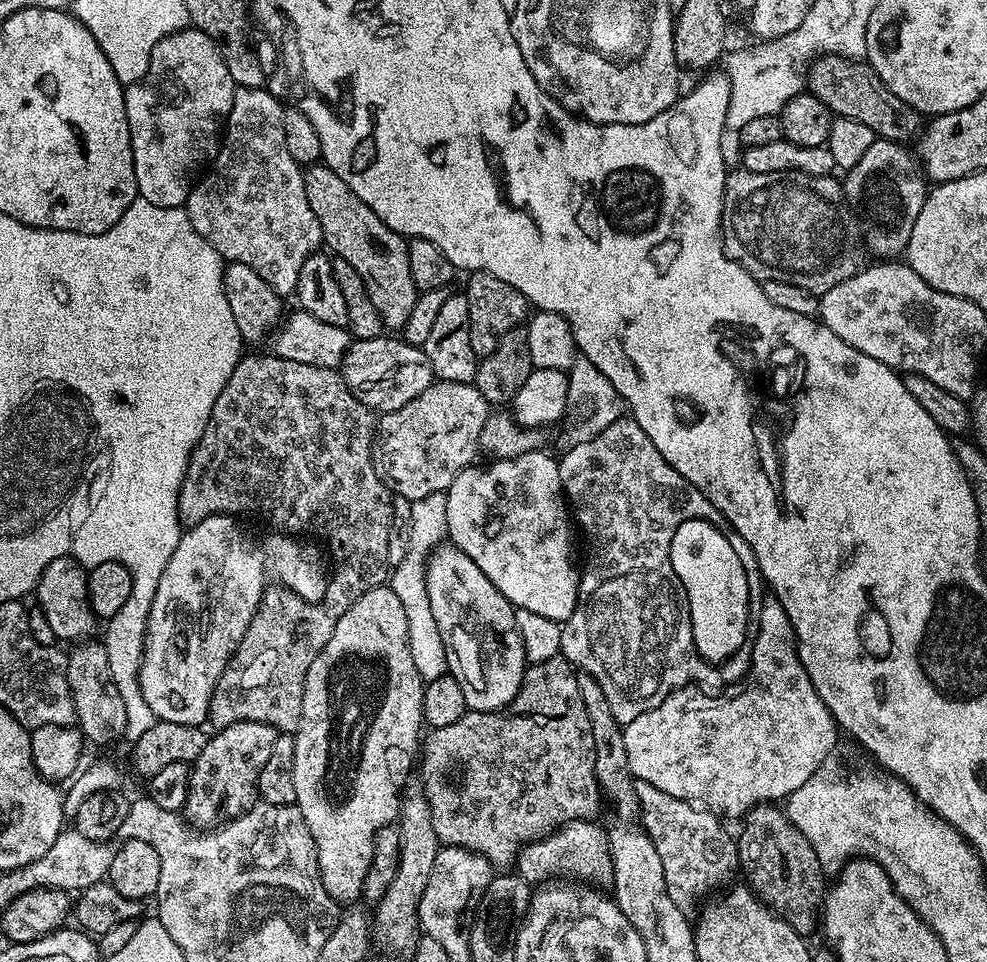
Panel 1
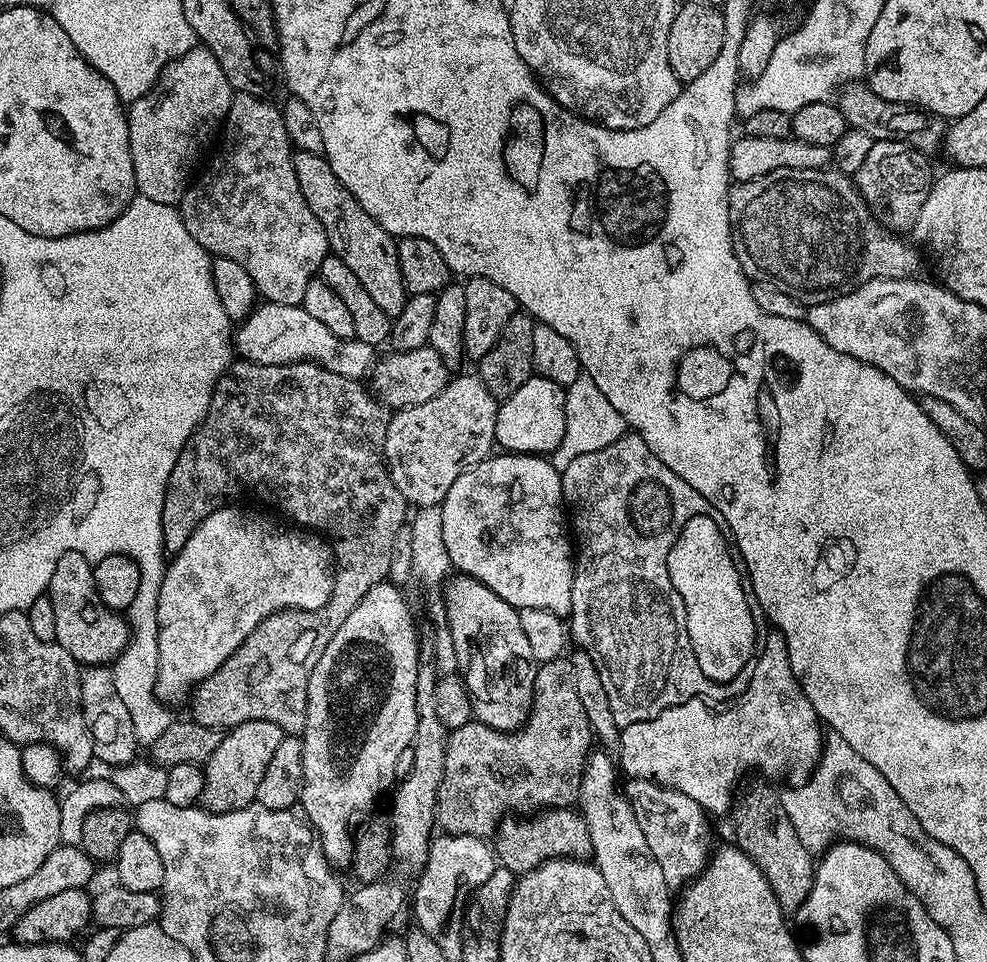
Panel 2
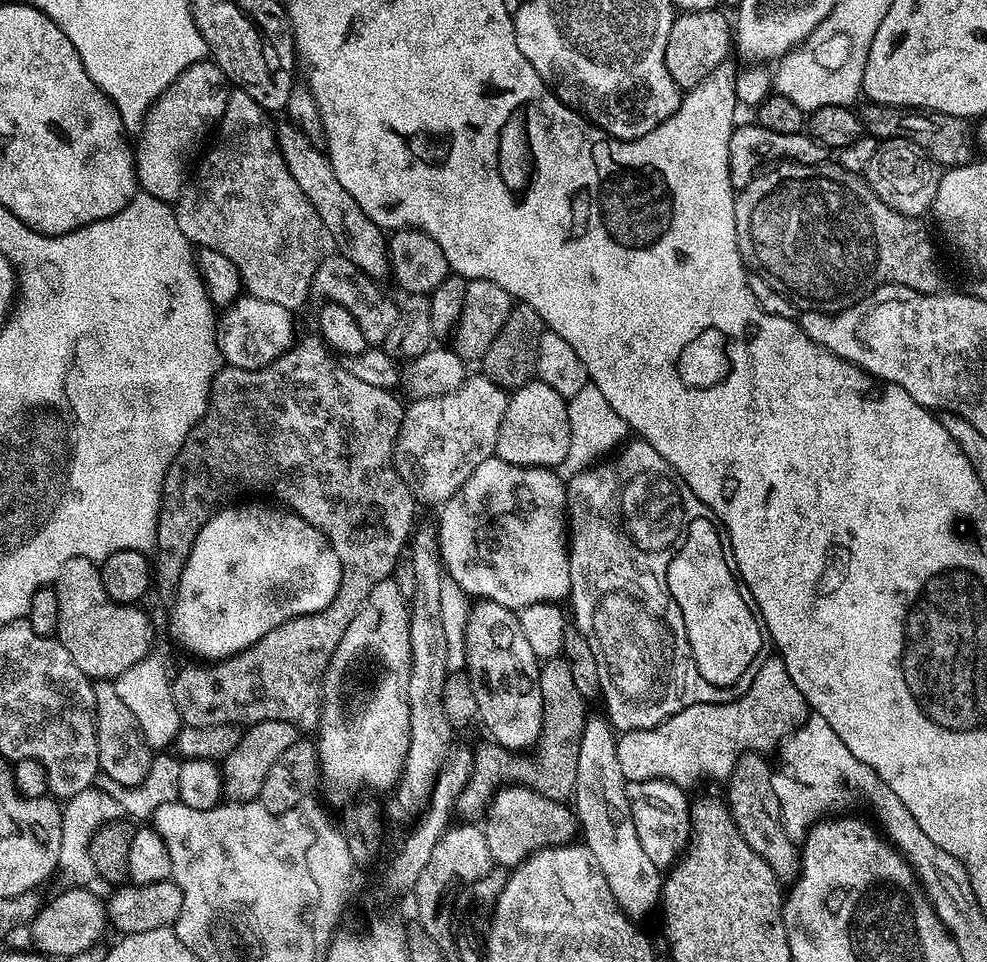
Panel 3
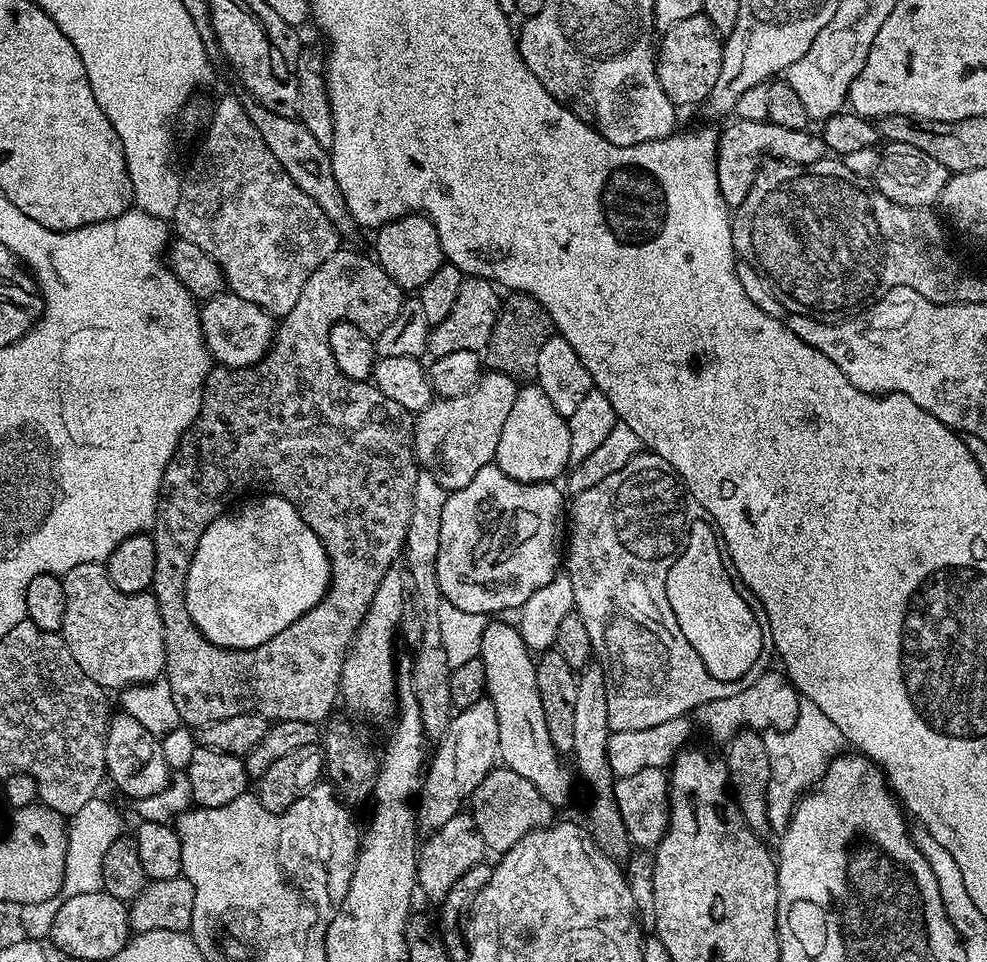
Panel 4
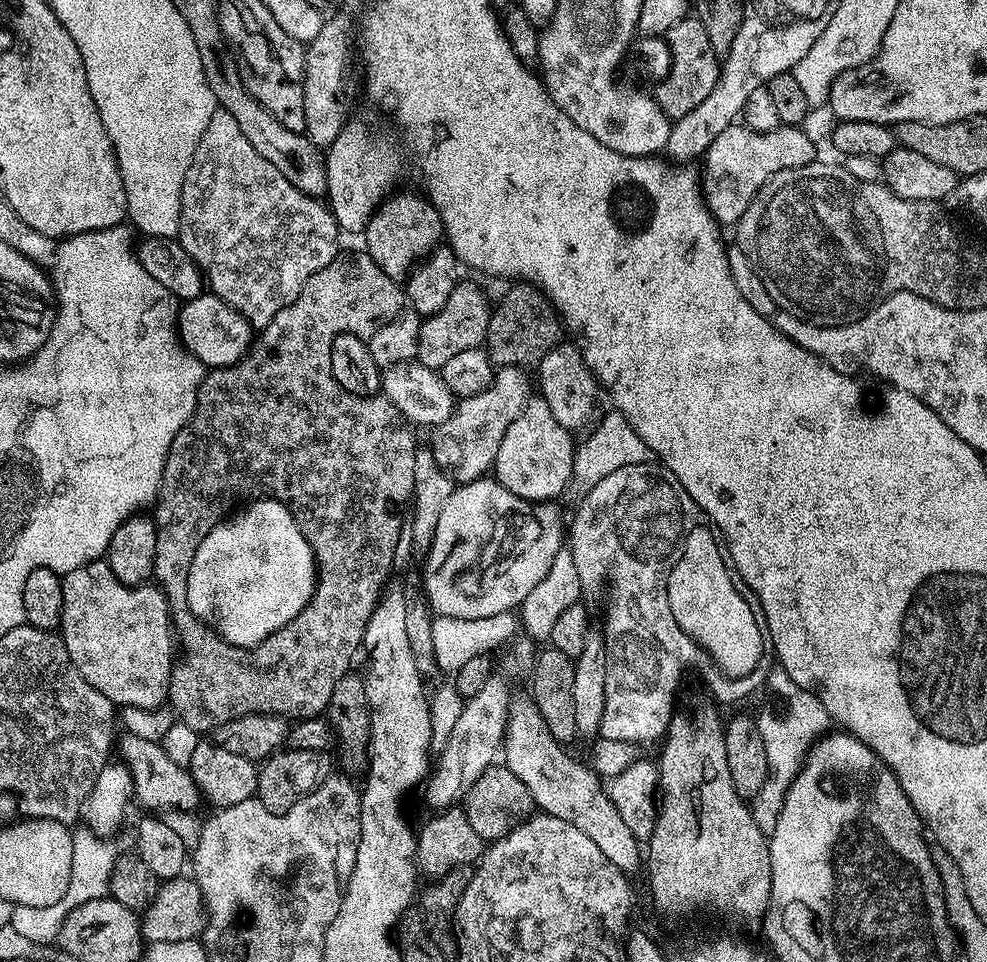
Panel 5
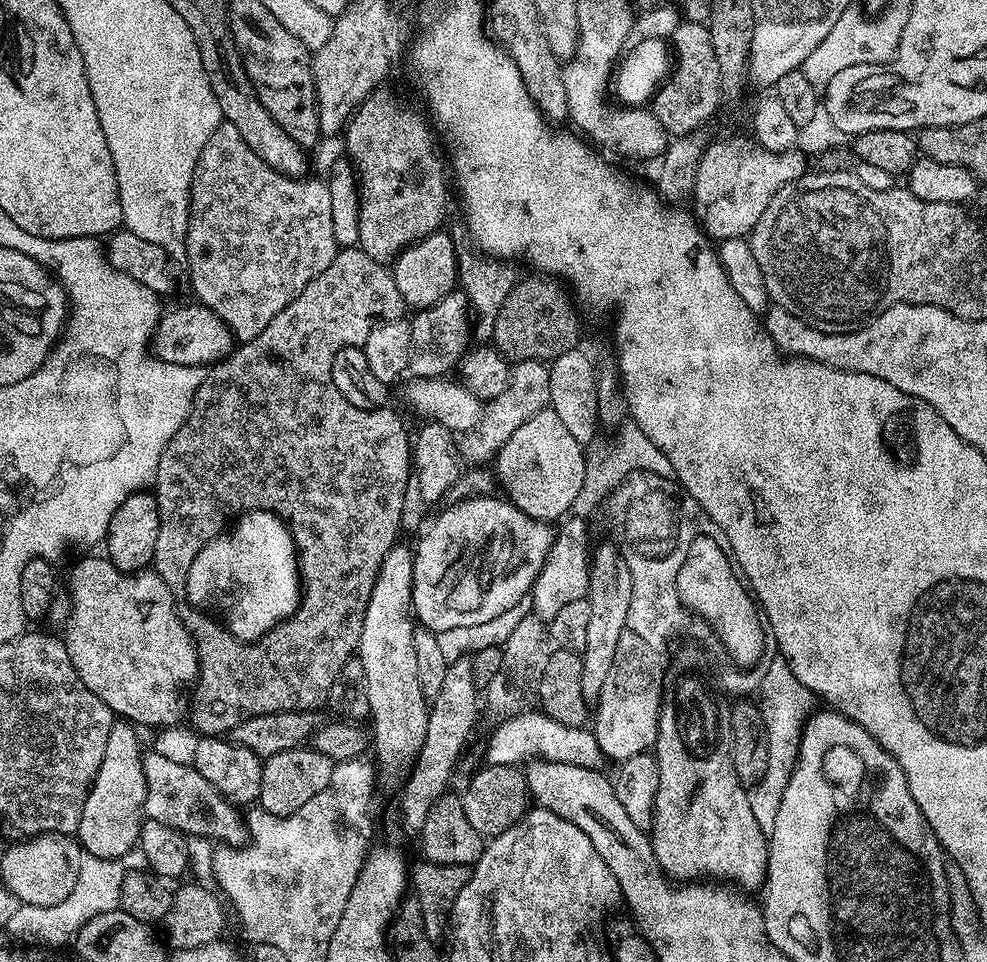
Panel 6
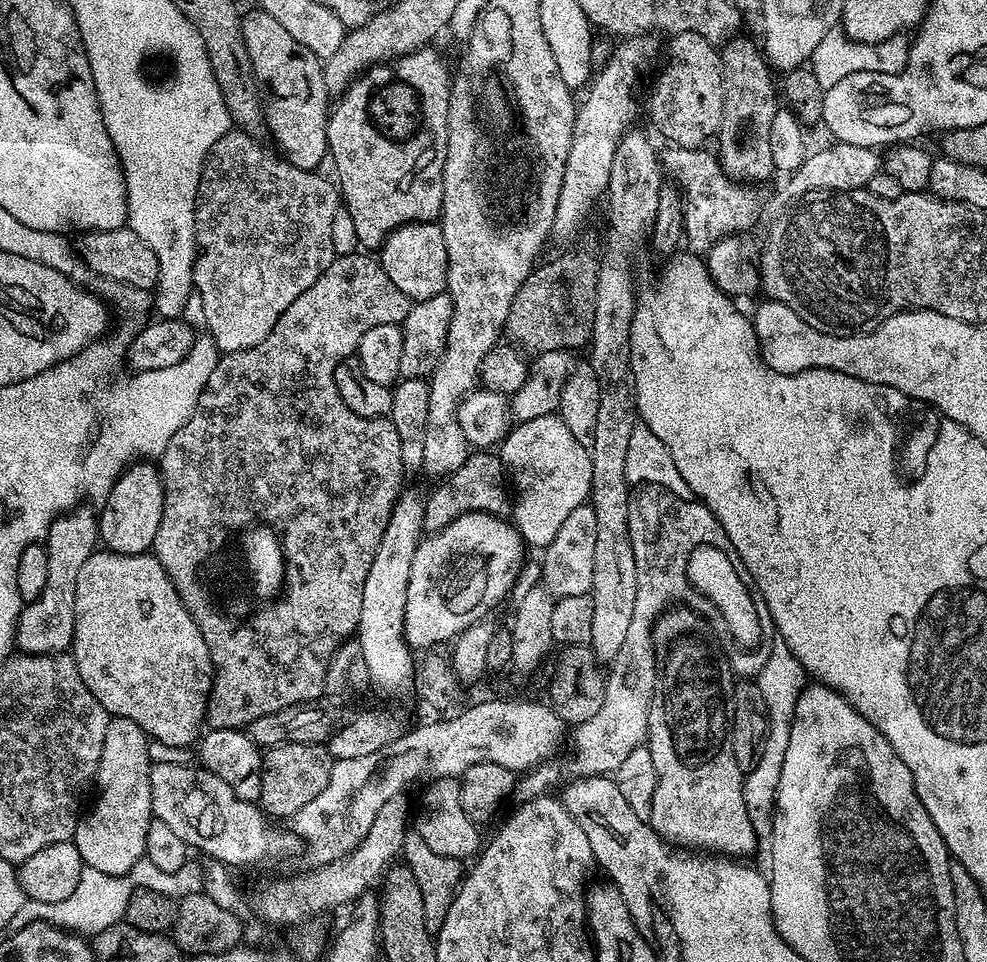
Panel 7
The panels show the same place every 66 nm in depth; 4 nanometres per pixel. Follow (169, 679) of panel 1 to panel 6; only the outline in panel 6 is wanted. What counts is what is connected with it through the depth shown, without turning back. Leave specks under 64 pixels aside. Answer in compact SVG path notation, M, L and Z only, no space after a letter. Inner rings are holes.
M261 508L245 512L231 527L198 550L184 583L183 595L197 609L212 614L220 611L219 619L237 640L259 640L275 624L293 616L302 599L296 543L288 533L288 525Z

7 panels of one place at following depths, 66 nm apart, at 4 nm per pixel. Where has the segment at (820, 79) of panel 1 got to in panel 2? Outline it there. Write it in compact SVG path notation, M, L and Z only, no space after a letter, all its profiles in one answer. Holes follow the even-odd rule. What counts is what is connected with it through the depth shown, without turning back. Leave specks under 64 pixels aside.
M864 82L847 85L839 97L838 107L849 127L862 130L862 134L870 134L870 138L874 142L878 140L902 142L925 154L941 151L946 120L936 112L926 112L922 108L912 107L911 104L890 102L886 98L878 98L878 94L874 94L874 90L870 90L867 83Z

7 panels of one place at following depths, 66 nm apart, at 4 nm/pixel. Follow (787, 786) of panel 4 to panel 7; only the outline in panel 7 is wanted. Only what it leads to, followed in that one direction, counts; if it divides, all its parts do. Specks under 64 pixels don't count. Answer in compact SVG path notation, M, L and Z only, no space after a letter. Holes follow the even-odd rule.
M776 642L773 643L770 656L766 658L766 664L754 679L758 690L762 690L762 699L766 701L768 736L764 739L764 746L760 749L755 764L747 769L743 777L744 805L756 831L757 841L768 842L772 839L772 813L776 811L776 783L780 781L782 758L786 754L786 746L790 738L792 715L796 709L796 699L800 696L800 689L805 687L806 673L798 658L790 654L788 647L783 642Z

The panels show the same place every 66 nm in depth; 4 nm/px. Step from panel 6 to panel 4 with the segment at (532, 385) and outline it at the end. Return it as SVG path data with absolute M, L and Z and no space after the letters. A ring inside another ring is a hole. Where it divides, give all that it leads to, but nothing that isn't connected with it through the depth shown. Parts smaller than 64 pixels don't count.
M488 370L466 394L433 399L414 420L412 451L417 465L425 472L432 472L447 492L462 490L482 466L493 463L502 426L513 409L517 389L513 377Z

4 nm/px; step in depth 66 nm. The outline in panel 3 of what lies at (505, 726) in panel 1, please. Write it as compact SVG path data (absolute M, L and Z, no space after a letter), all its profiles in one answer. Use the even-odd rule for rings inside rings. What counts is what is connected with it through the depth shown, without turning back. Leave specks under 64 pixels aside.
M563 655L552 657L550 660L543 661L540 665L540 685L542 686L542 706L544 707L544 717L542 718L542 731L540 739L534 745L536 760L531 760L528 754L517 754L503 748L501 744L487 742L480 749L475 749L472 758L472 772L469 780L462 789L458 799L459 807L464 807L468 812L483 813L488 806L488 801L492 798L492 793L501 786L509 784L524 784L536 792L543 792L552 800L561 802L567 801L576 790L576 775L578 774L578 742L581 741L586 711L584 704L586 697L578 694L578 686L574 686L574 677L570 674L570 666L564 660Z

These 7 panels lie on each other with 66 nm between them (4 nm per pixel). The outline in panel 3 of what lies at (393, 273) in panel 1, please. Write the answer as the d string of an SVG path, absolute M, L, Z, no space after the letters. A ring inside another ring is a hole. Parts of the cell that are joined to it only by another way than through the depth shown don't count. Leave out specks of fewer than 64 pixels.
M284 122L276 128L276 141L280 147L282 158L286 162L286 170L298 182L302 194L310 198L314 210L318 210L318 218L322 218L326 230L330 230L330 238L336 243L335 251L341 256L350 258L354 266L361 268L368 276L384 278L389 275L388 270L388 242L385 229L380 228L350 198L346 190L342 190L342 182L334 174L334 166L329 162L325 149L314 146L302 130L298 130L291 122Z

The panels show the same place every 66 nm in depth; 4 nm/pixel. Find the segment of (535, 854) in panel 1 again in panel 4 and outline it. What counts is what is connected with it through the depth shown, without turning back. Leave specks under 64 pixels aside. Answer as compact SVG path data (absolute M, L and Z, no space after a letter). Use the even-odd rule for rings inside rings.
M503 766L494 767L478 782L477 788L473 790L470 797L470 806L471 804L470 814L478 826L478 834L482 834L482 842L489 853L503 854L509 852L527 832L547 828L554 820L554 816L552 816L553 804L546 802L546 798L542 798L542 794L538 794L534 782L526 782L526 778L522 778L522 774L514 774L514 770Z

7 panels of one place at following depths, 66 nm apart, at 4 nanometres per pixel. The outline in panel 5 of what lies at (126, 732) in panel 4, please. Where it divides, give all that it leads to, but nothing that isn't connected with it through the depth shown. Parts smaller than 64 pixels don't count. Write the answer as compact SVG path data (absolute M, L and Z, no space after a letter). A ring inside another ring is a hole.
M129 734L118 740L119 759L130 770L132 795L135 803L144 808L168 808L164 810L192 810L202 797L194 778L183 763L175 764L163 743Z

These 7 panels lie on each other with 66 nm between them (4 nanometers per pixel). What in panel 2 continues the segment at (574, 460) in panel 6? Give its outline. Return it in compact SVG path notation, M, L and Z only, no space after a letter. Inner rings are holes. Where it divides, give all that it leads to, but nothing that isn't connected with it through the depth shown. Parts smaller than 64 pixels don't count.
M533 375L498 407L495 420L496 444L519 455L551 454L563 440L566 424L565 387L545 376Z

